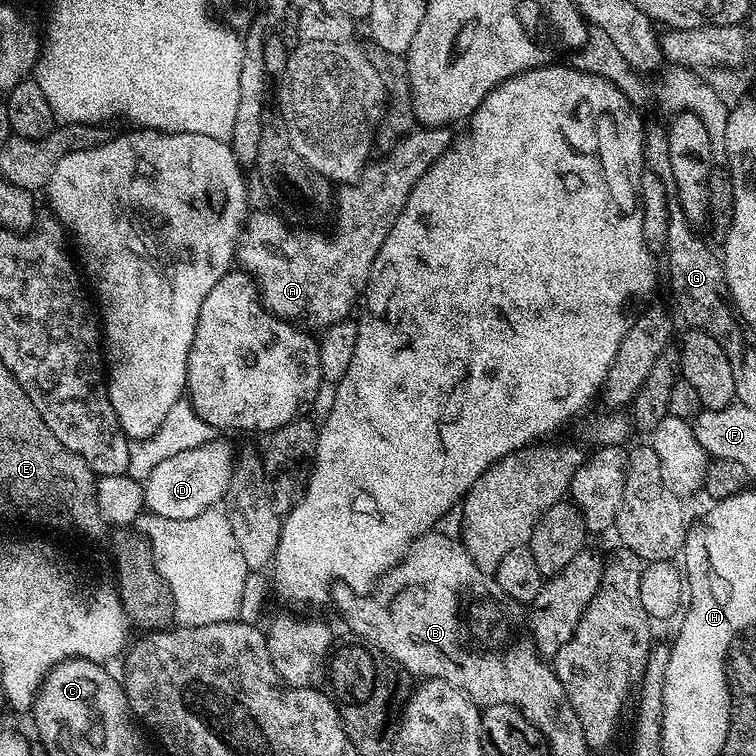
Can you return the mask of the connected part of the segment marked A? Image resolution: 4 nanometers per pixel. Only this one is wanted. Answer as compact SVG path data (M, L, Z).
M421 127L419 130L414 130L408 136L405 136L399 144L395 145L391 149L390 154L386 154L382 160L373 159L371 163L365 167L364 171L360 173L359 177L353 179L351 182L345 183L344 188L339 189L338 196L340 196L344 201L340 204L340 209L336 212L336 229L333 230L329 236L323 236L320 232L295 232L294 229L288 228L288 224L280 216L275 216L272 212L256 212L253 211L249 215L246 221L246 230L241 231L239 238L236 239L236 258L235 263L238 265L239 271L248 273L253 280L256 281L256 287L258 289L258 295L267 311L271 315L276 316L281 322L287 322L290 324L295 324L305 330L316 330L312 328L317 328L317 330L323 330L328 328L332 324L338 323L338 321L345 319L349 315L348 312L352 307L357 307L358 301L367 293L369 283L374 275L374 269L376 267L376 255L380 253L380 247L382 242L386 242L388 237L388 232L394 226L396 217L398 215L398 210L403 208L404 203L408 201L408 195L412 192L413 184L417 184L422 178L426 169L436 161L437 158L444 155L449 144L452 143L454 139L454 133L451 127L447 128L425 128Z

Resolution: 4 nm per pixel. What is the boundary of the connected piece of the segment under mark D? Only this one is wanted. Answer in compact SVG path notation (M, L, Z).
M215 438L200 448L182 451L154 466L143 481L144 506L153 517L161 520L198 518L206 509L219 505L234 484L232 448L221 438Z

